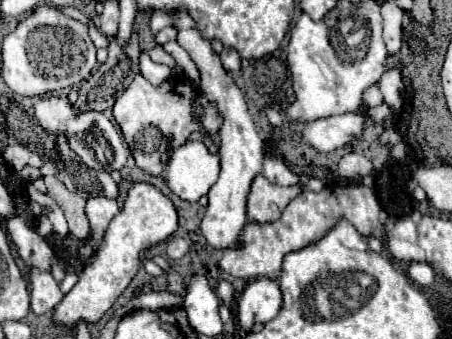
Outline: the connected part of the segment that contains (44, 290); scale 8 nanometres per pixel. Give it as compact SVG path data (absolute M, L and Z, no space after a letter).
M38 269L30 271L30 309L34 315L44 315L48 311L52 311L60 301L62 301L62 293L58 283L54 281L54 277L50 273L42 273Z

